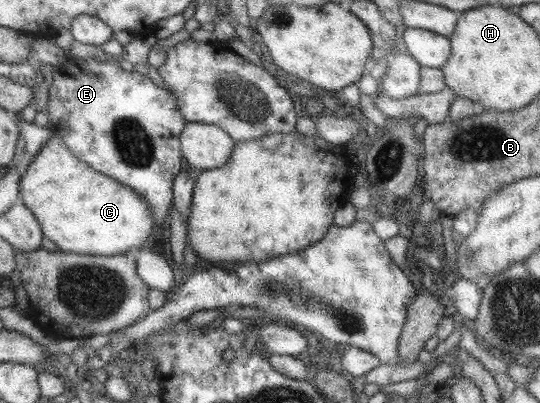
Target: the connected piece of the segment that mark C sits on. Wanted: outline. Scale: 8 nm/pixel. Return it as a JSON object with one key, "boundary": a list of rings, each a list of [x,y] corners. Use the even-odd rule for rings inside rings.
{"boundary":[[[56,133],[29,161],[18,182],[18,197],[36,218],[42,235],[66,253],[113,256],[136,252],[129,248],[150,246],[157,235],[147,203],[129,186],[98,174],[72,156]]]}

